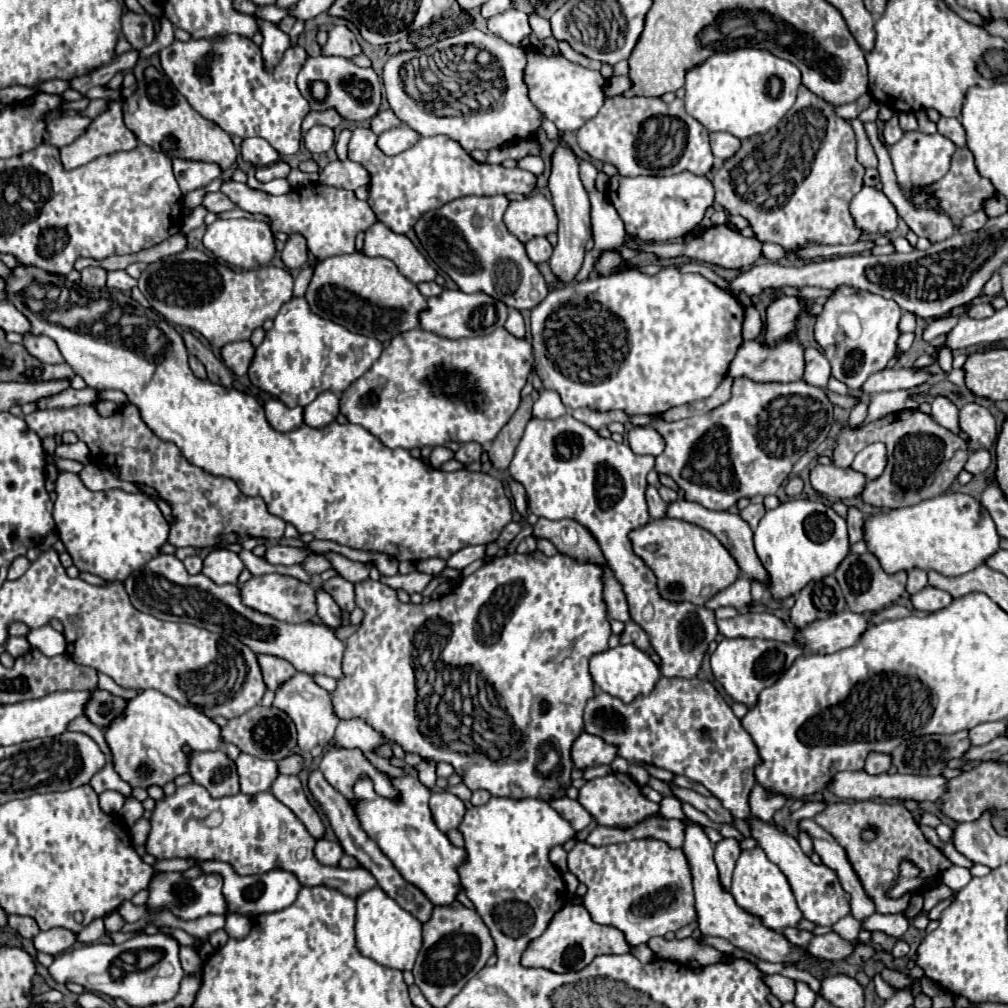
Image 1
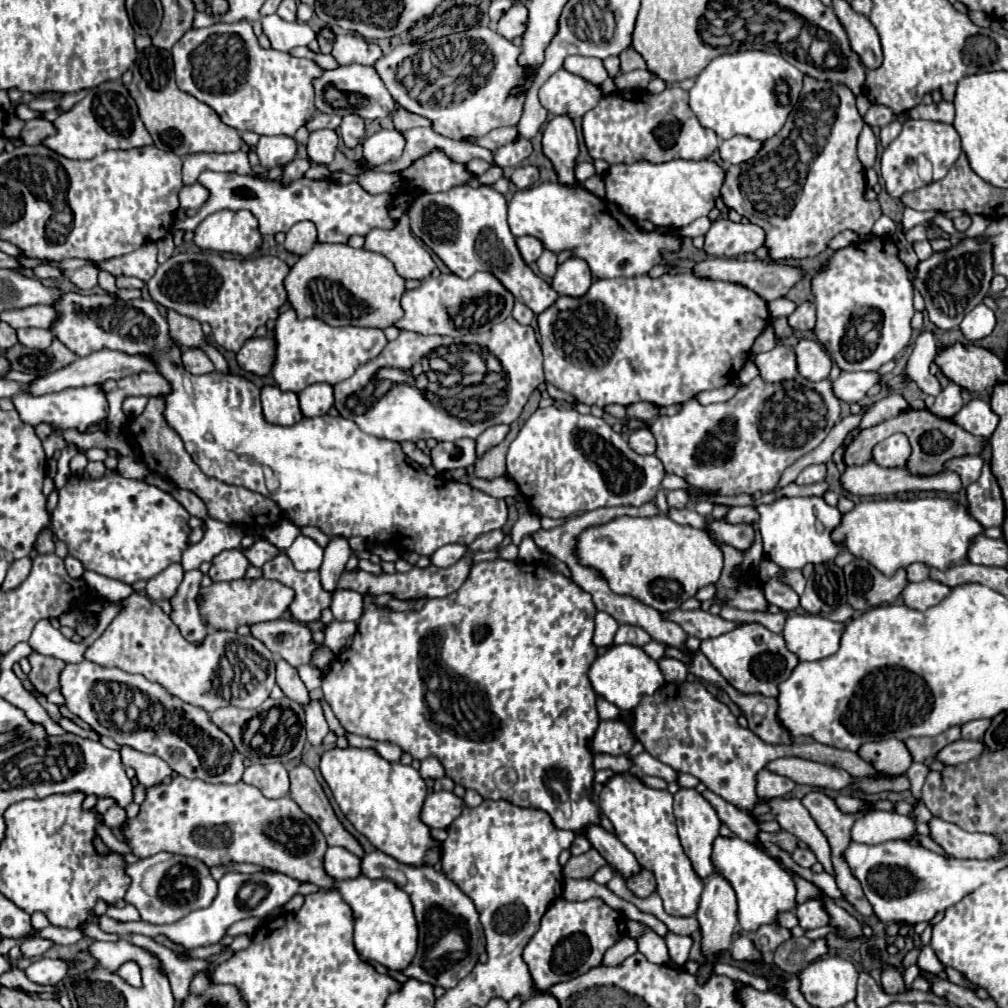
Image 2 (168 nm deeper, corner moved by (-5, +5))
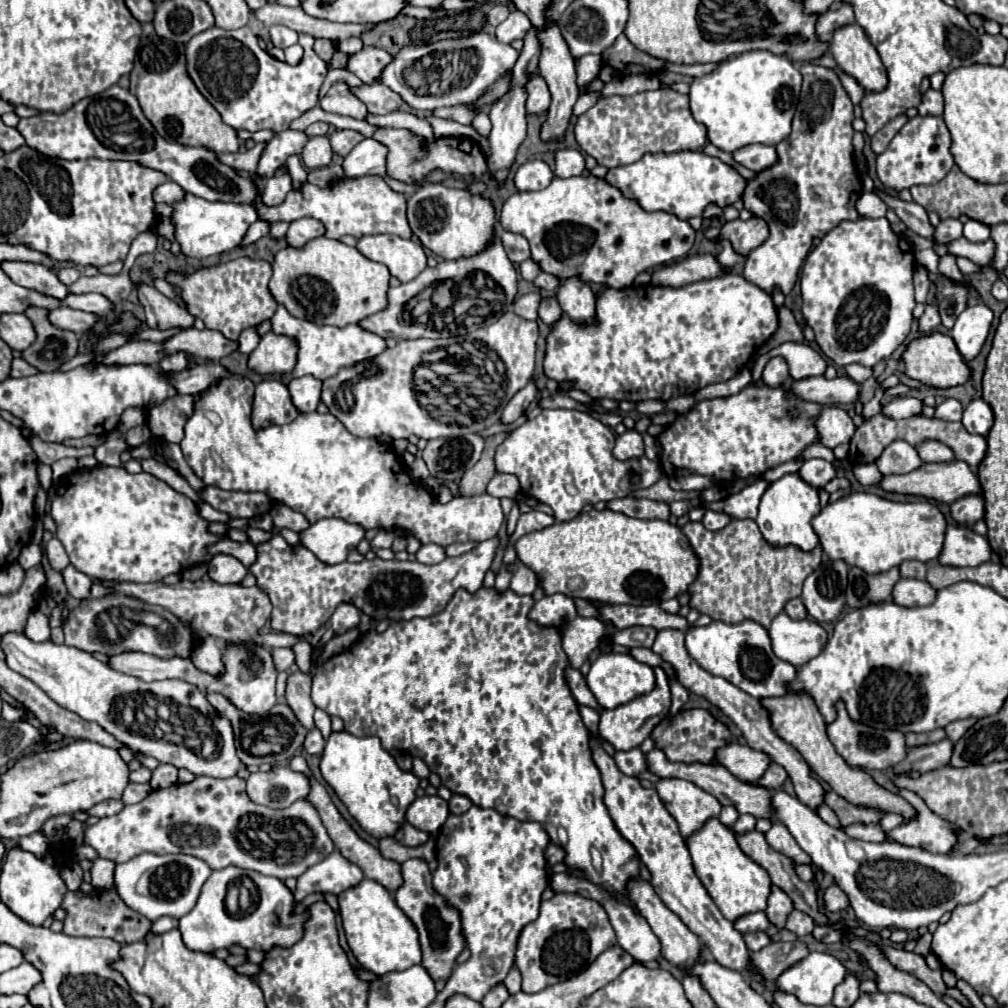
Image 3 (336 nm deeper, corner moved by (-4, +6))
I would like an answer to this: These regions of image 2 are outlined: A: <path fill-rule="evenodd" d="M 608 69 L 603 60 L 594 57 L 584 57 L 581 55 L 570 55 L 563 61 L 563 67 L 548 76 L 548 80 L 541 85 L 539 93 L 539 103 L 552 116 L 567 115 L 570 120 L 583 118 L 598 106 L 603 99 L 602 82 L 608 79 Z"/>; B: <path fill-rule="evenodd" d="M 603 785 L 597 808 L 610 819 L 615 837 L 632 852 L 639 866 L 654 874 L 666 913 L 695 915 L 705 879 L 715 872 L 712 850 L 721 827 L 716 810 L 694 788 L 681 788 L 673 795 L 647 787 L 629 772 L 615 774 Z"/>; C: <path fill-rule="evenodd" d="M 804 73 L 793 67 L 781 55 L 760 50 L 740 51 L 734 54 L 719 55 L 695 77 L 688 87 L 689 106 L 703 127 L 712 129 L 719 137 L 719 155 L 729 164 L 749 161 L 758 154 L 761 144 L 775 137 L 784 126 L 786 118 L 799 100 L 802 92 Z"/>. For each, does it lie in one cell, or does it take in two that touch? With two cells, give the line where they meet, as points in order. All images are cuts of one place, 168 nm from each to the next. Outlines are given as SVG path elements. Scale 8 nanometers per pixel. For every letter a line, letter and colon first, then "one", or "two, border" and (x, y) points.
A: two, border (563, 67), (582, 76), (601, 84)
B: two, border (673, 795), (672, 811), (676, 821), (679, 843), (690, 861), (692, 869), (704, 880)
C: two, border (720, 141), (734, 134), (745, 134), (749, 138), (755, 138), (761, 143)

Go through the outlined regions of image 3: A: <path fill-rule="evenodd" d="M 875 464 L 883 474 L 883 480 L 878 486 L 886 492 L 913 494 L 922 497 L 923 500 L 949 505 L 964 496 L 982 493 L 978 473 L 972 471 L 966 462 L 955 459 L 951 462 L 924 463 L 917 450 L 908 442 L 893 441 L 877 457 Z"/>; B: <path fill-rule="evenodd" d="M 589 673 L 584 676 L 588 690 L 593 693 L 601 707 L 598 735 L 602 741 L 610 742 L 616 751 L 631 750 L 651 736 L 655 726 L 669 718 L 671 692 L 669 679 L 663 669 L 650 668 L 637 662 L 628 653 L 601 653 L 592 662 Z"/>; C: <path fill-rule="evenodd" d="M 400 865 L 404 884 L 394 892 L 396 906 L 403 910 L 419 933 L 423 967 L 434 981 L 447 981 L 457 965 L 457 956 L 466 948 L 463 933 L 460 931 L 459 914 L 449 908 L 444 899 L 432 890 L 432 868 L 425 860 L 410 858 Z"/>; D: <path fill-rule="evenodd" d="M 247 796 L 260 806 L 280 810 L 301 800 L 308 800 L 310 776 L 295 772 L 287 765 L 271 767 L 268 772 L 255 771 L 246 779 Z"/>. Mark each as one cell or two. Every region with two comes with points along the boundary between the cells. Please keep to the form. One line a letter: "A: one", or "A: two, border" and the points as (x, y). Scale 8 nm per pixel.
A: two, border (924, 463), (910, 472), (885, 475), (883, 477)
B: two, border (654, 669), (654, 686), (648, 693), (639, 695), (625, 704), (614, 708), (601, 708)
C: one
D: one

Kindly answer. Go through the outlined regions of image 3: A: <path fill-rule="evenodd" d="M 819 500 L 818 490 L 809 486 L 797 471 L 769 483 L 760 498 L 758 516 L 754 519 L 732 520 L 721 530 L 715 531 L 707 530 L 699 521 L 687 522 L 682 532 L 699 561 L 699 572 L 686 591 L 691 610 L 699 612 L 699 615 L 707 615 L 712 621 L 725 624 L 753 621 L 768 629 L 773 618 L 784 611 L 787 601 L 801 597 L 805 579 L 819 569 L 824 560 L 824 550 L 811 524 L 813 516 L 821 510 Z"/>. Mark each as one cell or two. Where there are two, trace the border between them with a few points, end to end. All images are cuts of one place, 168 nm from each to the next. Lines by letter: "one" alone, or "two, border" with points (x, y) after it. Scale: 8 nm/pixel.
A: two, border (754, 519), (760, 533), (773, 545), (791, 544), (807, 551), (818, 545)

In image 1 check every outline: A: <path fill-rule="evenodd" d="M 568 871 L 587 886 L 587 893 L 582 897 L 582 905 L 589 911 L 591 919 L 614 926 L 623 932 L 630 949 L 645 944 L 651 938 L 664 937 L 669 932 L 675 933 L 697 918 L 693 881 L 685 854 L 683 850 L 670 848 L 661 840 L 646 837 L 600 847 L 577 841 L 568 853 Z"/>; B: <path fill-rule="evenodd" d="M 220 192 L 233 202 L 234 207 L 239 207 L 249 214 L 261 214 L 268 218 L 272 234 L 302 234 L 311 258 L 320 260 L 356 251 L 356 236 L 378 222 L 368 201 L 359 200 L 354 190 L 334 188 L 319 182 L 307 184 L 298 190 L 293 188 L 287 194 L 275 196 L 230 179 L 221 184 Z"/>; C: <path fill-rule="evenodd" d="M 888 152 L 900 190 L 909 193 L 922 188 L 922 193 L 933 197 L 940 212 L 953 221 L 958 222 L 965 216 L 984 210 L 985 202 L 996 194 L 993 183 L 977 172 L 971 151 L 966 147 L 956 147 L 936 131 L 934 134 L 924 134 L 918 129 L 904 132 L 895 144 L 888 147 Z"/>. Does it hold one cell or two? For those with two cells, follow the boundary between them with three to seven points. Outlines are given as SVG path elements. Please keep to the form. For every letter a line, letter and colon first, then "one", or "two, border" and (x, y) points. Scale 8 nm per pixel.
A: one
B: one
C: two, border (957, 147), (952, 153), (946, 172), (931, 184), (921, 187)

